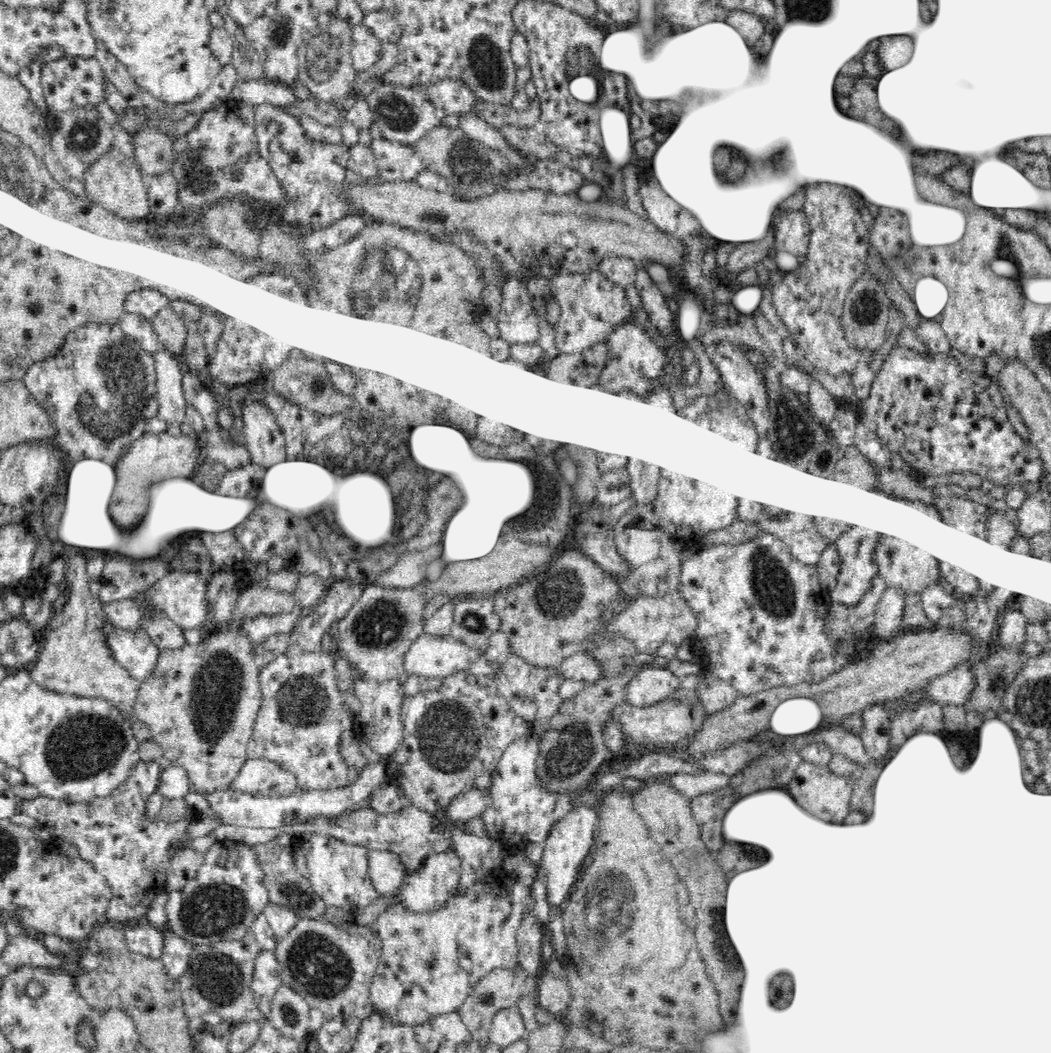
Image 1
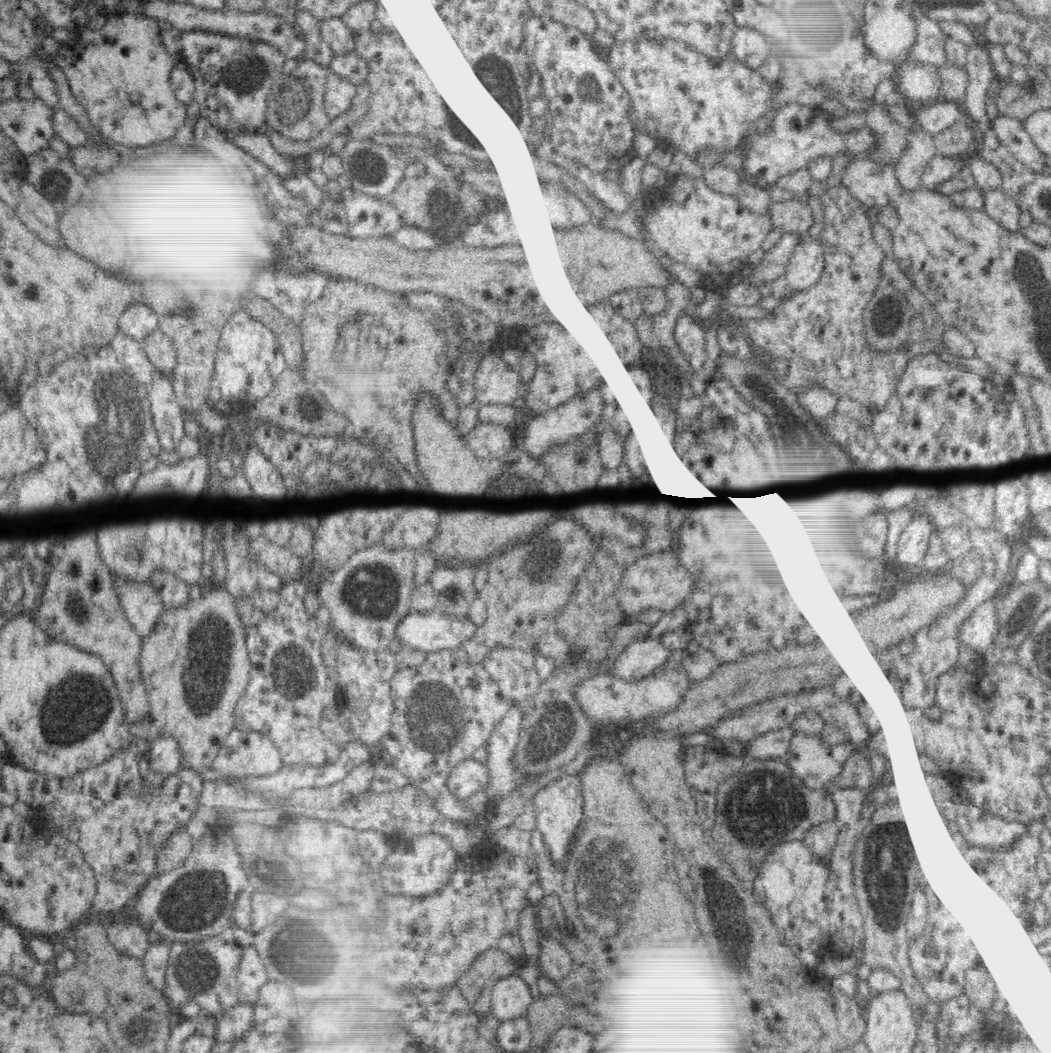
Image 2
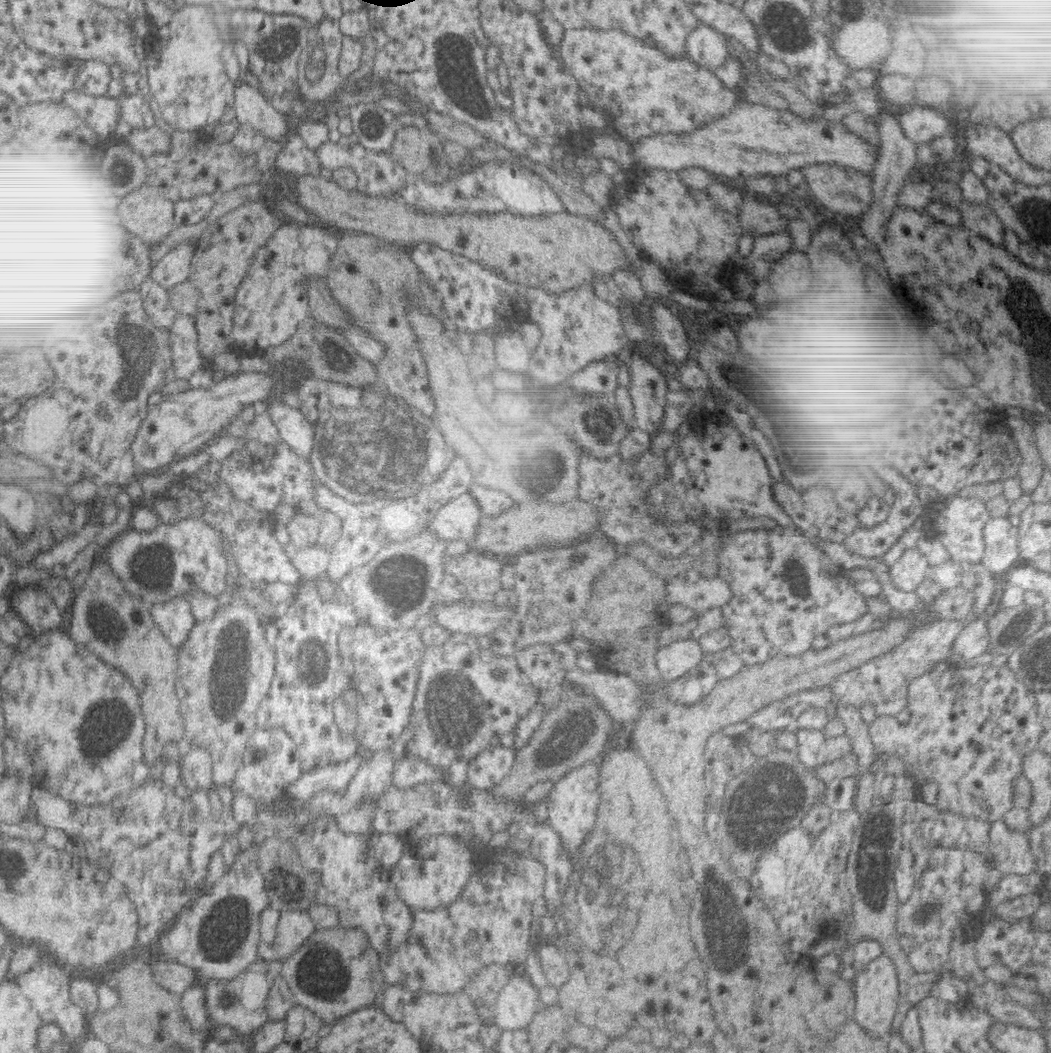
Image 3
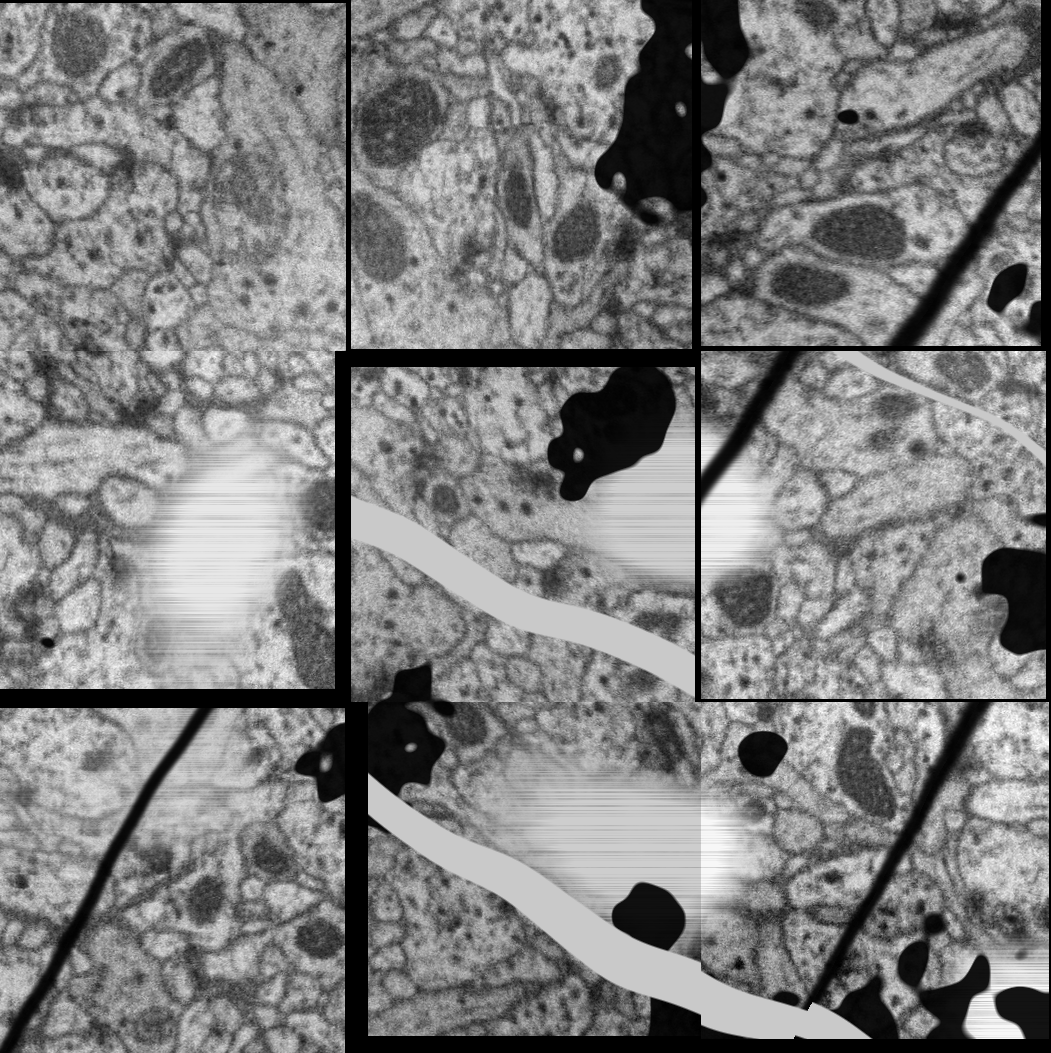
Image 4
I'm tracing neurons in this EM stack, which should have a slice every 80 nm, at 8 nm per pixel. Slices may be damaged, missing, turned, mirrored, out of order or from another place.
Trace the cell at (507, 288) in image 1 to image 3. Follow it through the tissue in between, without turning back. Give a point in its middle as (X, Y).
(512, 354)

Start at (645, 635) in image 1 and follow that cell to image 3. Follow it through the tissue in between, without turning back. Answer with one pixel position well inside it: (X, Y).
(699, 593)

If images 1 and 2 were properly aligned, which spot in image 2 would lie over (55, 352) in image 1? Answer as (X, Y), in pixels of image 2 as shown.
(51, 386)

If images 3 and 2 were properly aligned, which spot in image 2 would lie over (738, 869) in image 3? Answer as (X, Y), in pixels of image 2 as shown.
(742, 872)

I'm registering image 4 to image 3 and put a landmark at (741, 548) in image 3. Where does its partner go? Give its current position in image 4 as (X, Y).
(399, 861)

